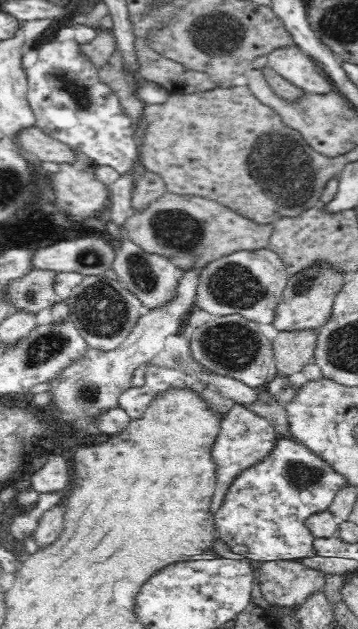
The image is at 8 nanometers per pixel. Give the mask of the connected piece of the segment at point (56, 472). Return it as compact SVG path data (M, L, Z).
M50 456L44 468L32 474L31 484L42 494L64 490L70 484L68 462L62 456Z

